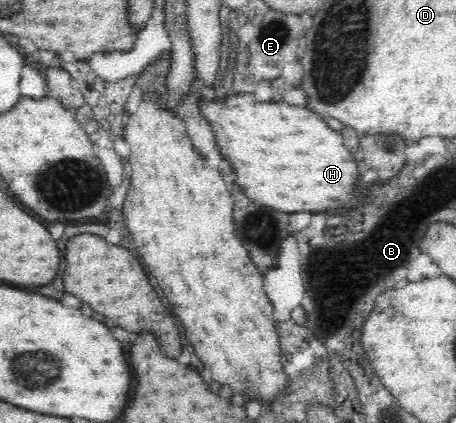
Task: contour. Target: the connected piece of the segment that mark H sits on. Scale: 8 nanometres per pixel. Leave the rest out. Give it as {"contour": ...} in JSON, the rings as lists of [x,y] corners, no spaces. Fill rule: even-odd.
{"contour":[[[232,93],[223,97],[199,101],[199,110],[203,118],[209,122],[211,131],[217,140],[221,155],[229,159],[237,175],[237,185],[251,197],[251,201],[279,209],[283,213],[299,213],[299,211],[335,211],[339,207],[359,205],[359,197],[353,191],[359,189],[355,181],[359,179],[357,161],[345,149],[339,133],[329,129],[313,111],[293,107],[281,101],[261,103],[253,93]]]}

